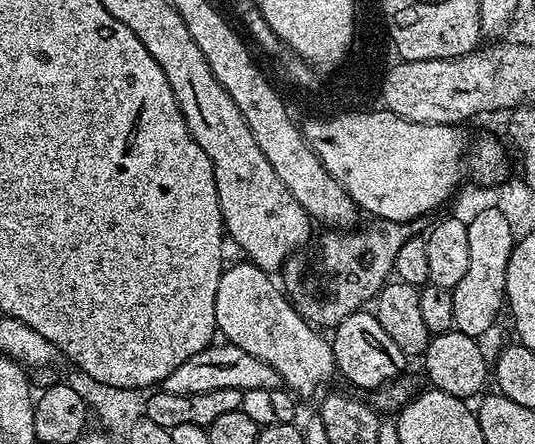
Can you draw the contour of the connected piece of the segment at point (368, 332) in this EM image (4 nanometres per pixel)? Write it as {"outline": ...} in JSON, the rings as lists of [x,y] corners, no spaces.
{"outline":[[[360,309],[354,311],[345,321],[341,321],[333,329],[330,336],[333,357],[335,358],[336,372],[344,375],[349,382],[357,387],[371,387],[378,389],[392,381],[398,380],[403,366],[409,363],[408,356],[397,349],[395,342],[385,334],[385,329],[376,321],[370,310]]]}

